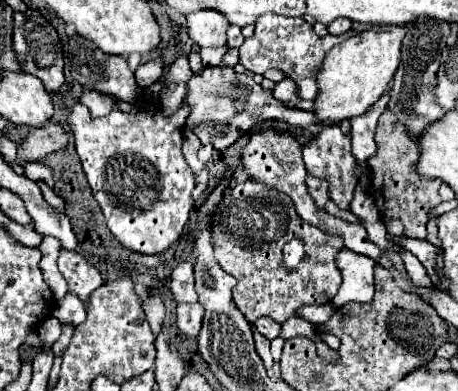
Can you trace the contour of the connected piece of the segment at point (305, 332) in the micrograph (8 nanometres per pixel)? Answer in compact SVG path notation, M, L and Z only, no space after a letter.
M291 317L283 327L281 327L281 339L289 341L293 337L307 337L315 339L315 327L309 321L303 321L299 317Z

